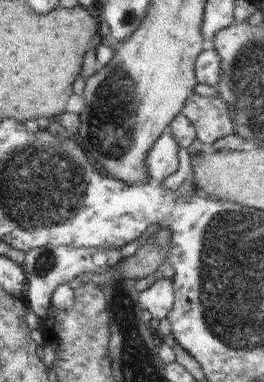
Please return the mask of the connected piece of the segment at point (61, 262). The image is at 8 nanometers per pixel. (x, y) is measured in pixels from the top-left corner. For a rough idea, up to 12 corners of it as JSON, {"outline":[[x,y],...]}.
{"outline":[[139,244],[107,252],[49,245],[26,252],[24,302],[41,319],[51,294],[81,274],[103,274]]}

